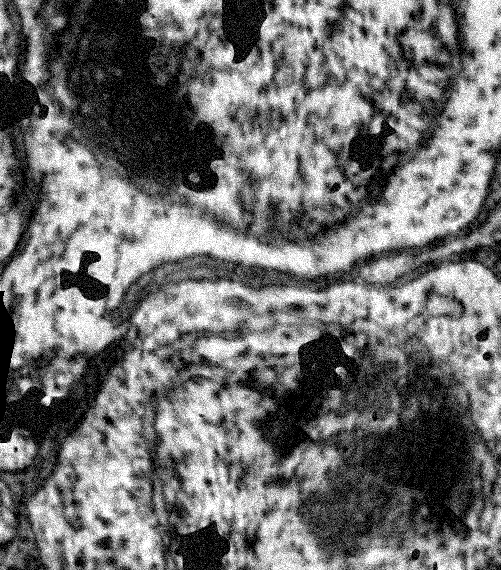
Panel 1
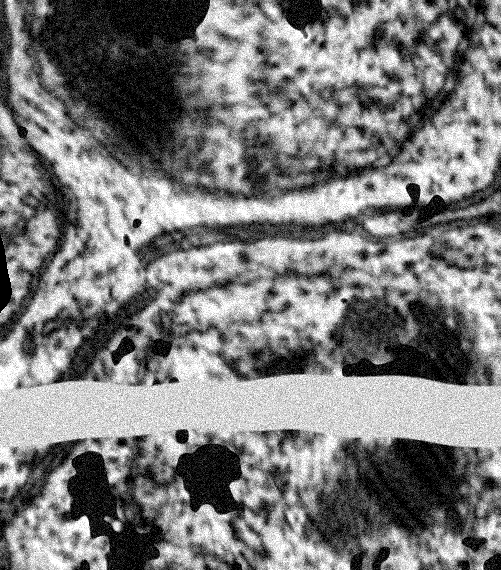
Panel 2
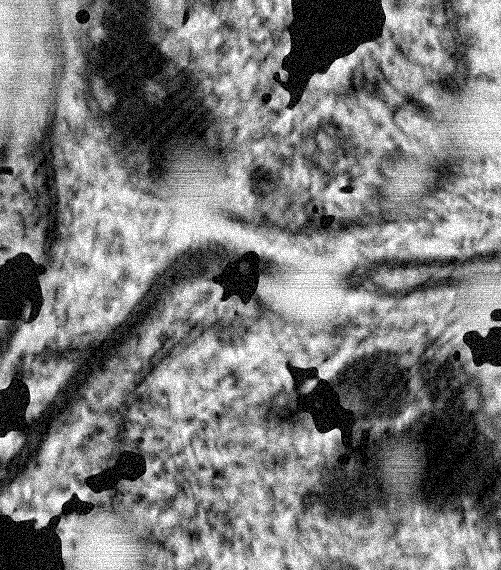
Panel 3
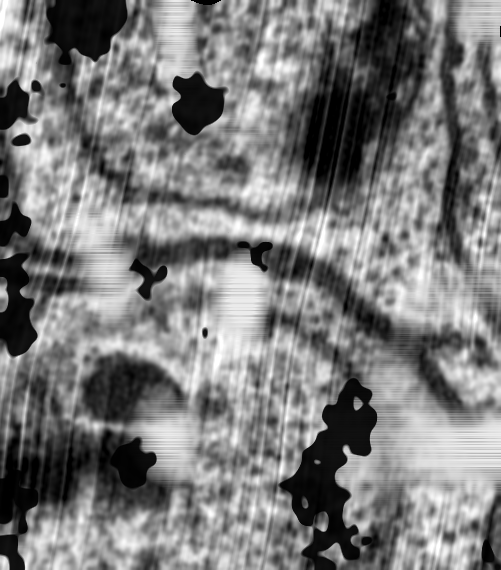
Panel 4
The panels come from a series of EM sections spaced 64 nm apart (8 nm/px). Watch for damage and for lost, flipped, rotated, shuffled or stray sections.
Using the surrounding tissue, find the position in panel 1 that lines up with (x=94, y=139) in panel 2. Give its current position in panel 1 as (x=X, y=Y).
(x=101, y=157)

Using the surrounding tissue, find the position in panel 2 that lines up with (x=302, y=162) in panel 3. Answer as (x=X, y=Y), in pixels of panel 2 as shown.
(x=321, y=122)

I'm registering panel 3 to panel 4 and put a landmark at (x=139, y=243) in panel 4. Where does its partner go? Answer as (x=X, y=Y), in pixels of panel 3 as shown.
(x=363, y=263)

